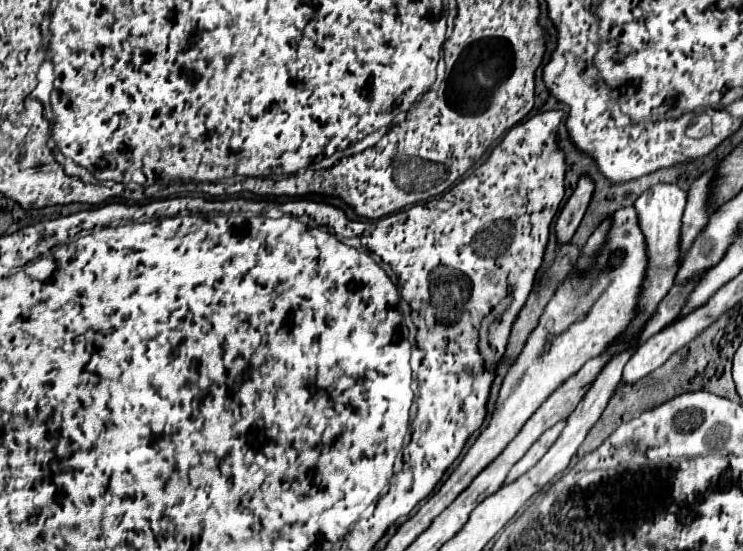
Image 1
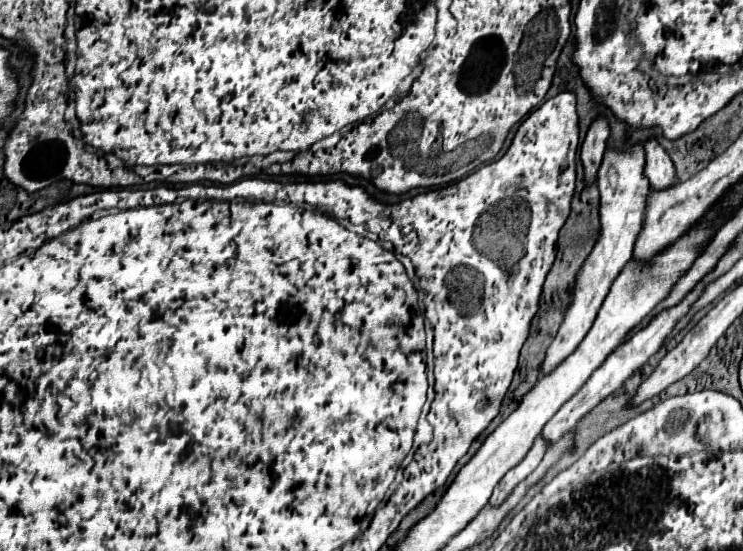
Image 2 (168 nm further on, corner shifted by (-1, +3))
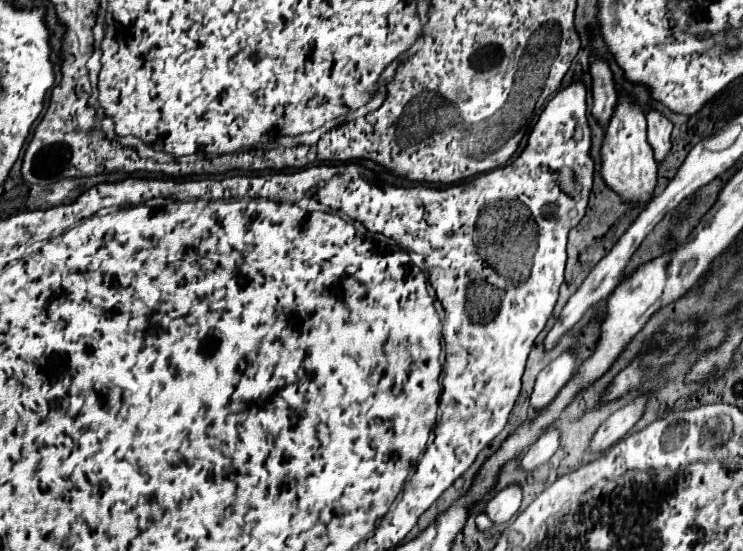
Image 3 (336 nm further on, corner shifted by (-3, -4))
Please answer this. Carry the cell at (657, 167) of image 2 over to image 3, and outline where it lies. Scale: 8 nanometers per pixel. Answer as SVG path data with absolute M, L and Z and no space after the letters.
M648 112L646 114L648 120L648 144L654 150L654 158L658 164L664 162L664 158L670 152L670 132L672 132L672 124L666 116L662 116L660 112Z

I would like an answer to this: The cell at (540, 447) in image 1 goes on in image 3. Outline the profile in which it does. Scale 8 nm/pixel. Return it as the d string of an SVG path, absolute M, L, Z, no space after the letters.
M518 482L500 490L486 506L486 514L494 524L506 524L518 512L522 504L522 488Z

